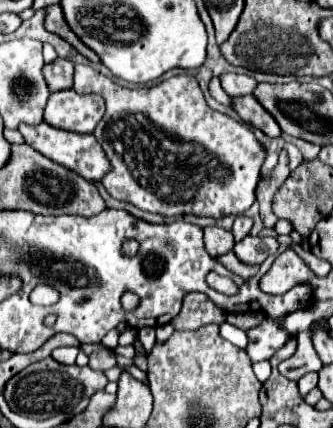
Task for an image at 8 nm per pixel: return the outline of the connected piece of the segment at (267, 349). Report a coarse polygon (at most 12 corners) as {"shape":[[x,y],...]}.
{"shape":[[270,316],[246,332],[252,362],[270,360],[292,338]]}

